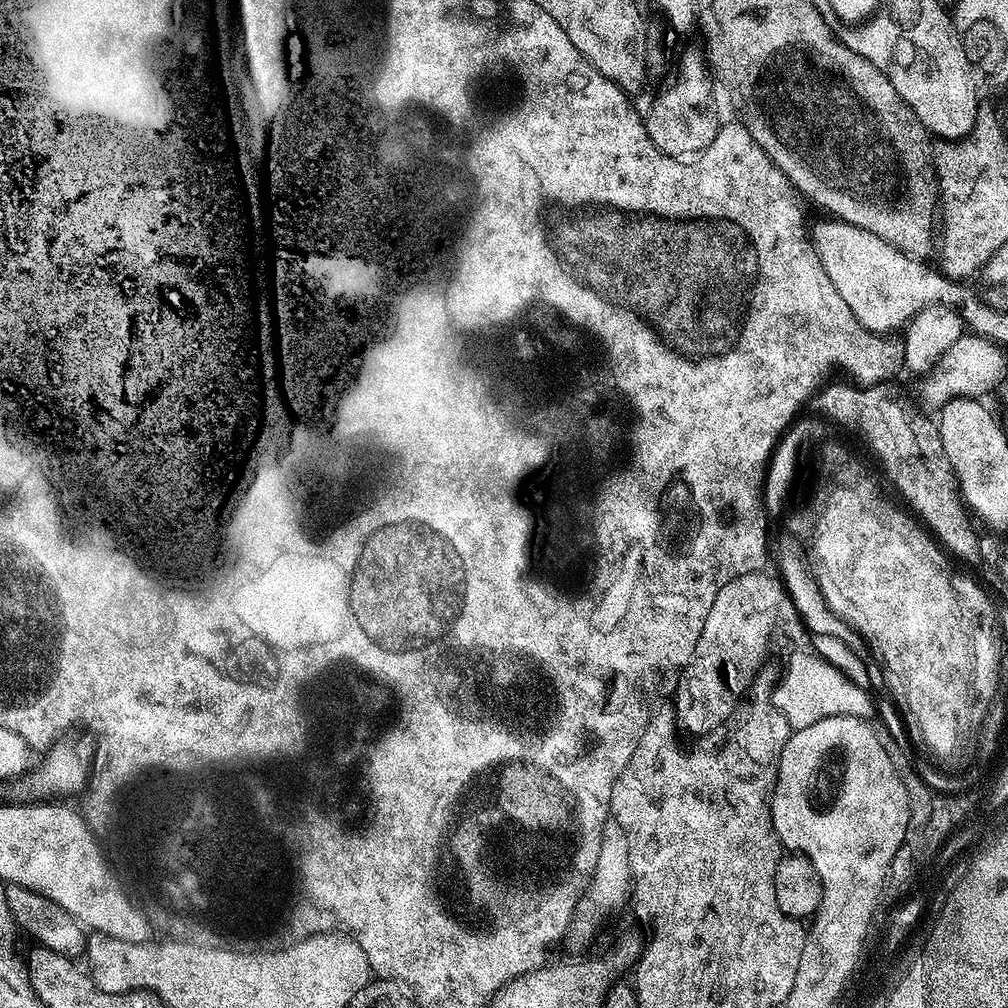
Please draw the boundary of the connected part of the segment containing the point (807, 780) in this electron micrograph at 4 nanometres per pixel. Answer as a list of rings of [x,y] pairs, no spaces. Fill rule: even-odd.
[[[857,716],[822,718],[822,722],[795,729],[789,735],[782,750],[776,789],[772,795],[772,825],[781,845],[806,857],[827,889],[827,900],[824,900],[819,920],[810,922],[810,942],[798,964],[792,1000],[833,1000],[840,990],[840,984],[844,983],[844,977],[856,960],[877,888],[884,879],[889,857],[897,850],[905,820],[904,790],[897,783],[888,758],[873,739],[865,719]]]

